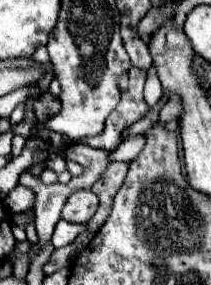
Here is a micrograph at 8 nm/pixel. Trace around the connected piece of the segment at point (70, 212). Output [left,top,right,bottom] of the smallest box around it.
[61,189,99,223]

